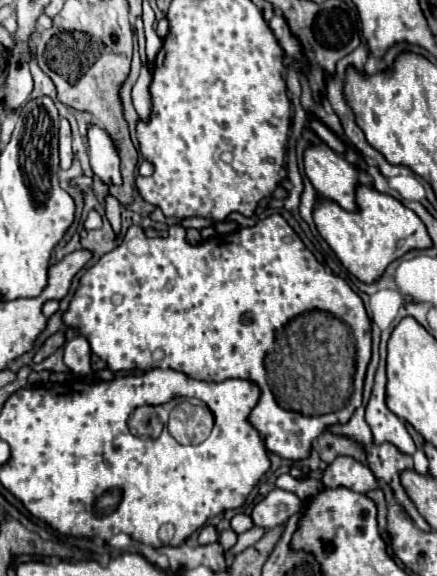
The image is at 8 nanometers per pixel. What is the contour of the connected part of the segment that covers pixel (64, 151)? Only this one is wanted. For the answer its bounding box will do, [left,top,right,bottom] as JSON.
[60,121,72,169]

